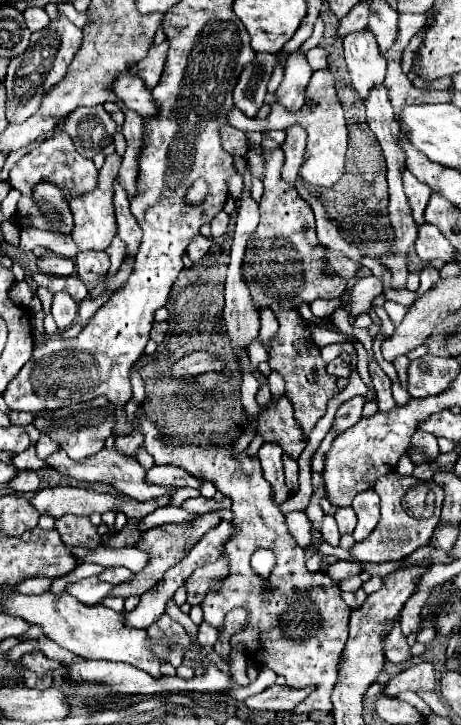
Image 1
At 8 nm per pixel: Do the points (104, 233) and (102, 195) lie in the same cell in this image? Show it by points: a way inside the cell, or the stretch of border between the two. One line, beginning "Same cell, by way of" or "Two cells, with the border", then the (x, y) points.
Same cell, by way of (98, 214)

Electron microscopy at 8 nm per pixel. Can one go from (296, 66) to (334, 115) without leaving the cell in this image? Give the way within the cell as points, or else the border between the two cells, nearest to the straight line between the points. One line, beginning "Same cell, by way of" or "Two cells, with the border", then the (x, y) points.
Two cells, with the border (277, 102), (280, 103), (280, 105), (283, 105), (285, 108), (300, 110), (305, 105), (305, 90), (308, 86), (308, 83), (310, 82), (313, 71)

